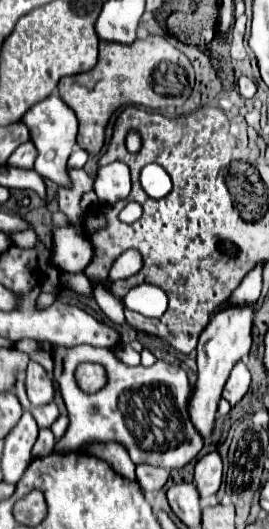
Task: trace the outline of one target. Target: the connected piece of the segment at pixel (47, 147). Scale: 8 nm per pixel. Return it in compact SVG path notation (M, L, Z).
M52 93L50 97L38 101L34 107L26 111L22 117L22 123L28 127L30 137L38 149L38 161L36 161L36 171L54 181L58 187L70 187L72 181L68 177L68 157L72 153L72 147L76 145L76 133L78 133L78 119L74 111L58 97L58 93Z

